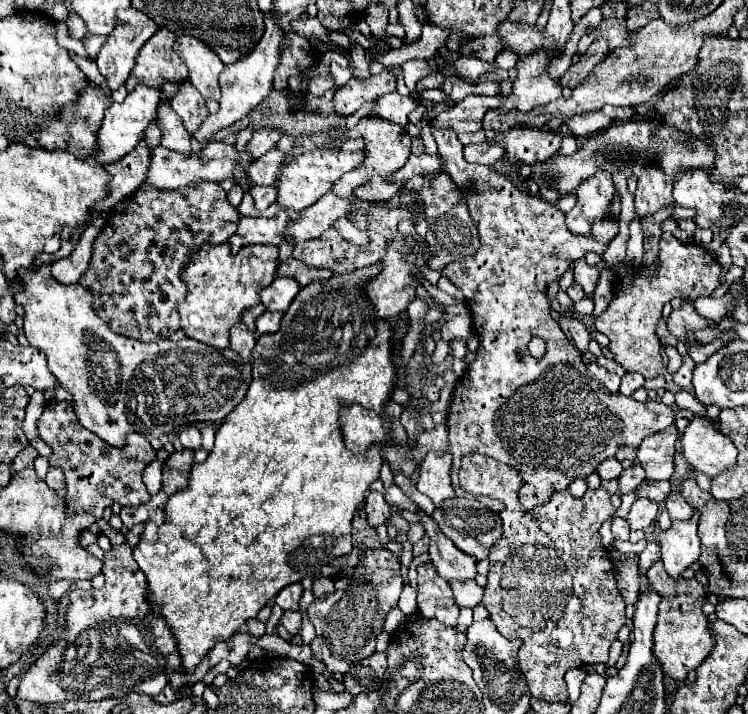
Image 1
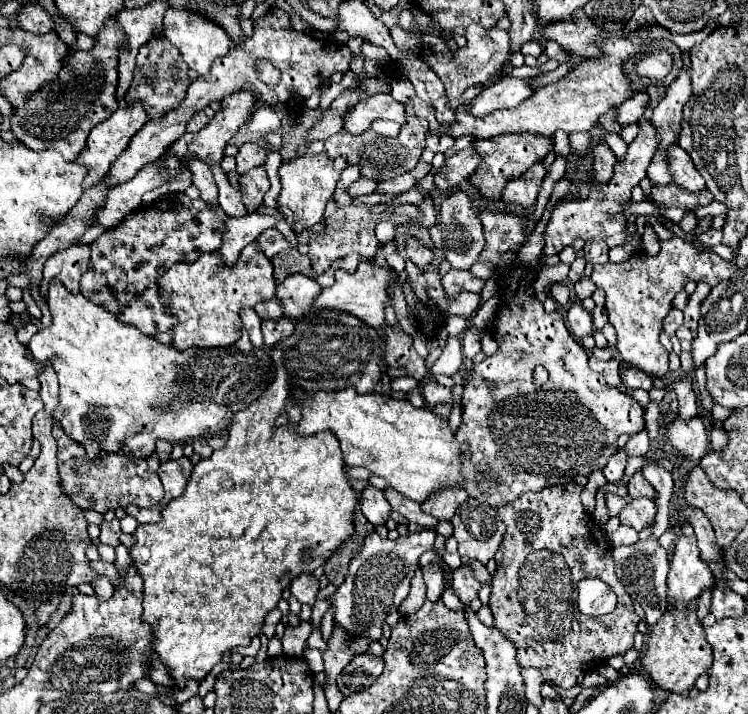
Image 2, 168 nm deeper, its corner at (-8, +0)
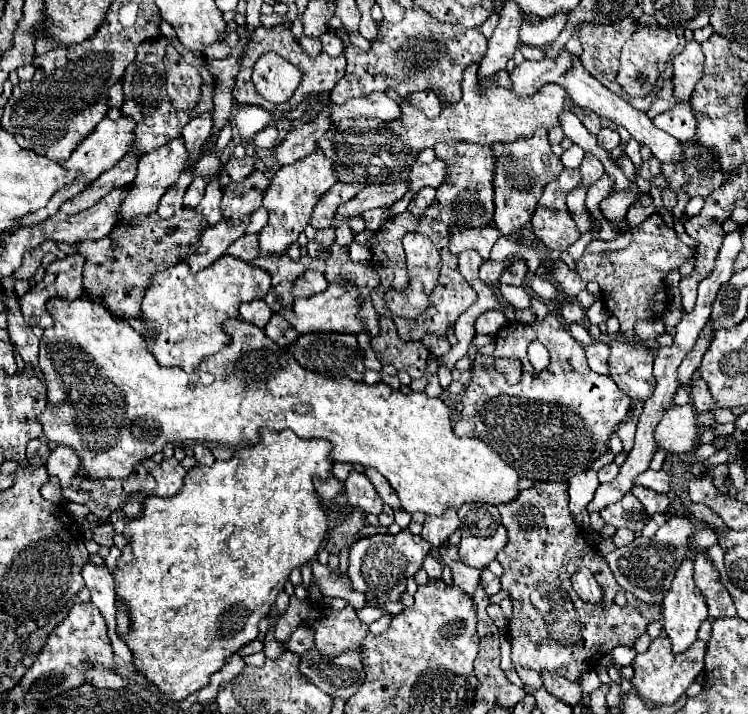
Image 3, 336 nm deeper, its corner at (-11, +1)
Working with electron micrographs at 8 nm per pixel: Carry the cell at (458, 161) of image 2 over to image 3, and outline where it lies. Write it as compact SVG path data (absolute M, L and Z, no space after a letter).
M440 159L424 165L424 163L414 163L408 171L406 181L410 181L410 191L420 191L422 187L438 187L446 177L446 167L440 163Z

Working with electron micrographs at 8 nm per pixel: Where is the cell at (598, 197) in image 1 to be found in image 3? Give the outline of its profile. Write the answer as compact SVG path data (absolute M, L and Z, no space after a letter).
M602 129L598 133L598 143L606 149L606 151L614 151L620 145L620 135L614 129Z

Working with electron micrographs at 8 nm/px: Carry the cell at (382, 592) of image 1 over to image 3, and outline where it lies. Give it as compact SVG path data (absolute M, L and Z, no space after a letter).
M400 531L396 535L364 537L350 547L348 577L356 591L366 593L368 601L376 599L378 605L398 601L402 591L406 591L406 579L412 577L422 567L422 561L428 553L430 543L410 531Z

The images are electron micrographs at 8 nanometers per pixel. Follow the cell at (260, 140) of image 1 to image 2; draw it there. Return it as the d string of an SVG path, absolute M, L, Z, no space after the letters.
M247 142L239 148L239 154L237 154L237 172L239 174L245 174L249 172L251 168L255 166L261 166L267 158L267 150L259 144L253 144L253 142Z

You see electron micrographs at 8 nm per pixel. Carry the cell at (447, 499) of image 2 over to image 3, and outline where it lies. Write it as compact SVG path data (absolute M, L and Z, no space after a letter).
M448 509L442 517L426 517L420 537L424 537L428 543L432 543L432 547L440 547L448 541L448 537L458 527L460 527L460 521L456 515L456 509Z

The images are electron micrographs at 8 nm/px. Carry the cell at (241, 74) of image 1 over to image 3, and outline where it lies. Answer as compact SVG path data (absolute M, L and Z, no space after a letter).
M174 139L166 147L160 147L158 151L152 151L152 153L140 157L136 179L130 183L128 195L120 203L120 211L116 215L116 227L122 225L122 223L132 223L140 215L154 213L158 209L158 203L160 203L162 195L166 193L166 189L172 183L176 183L178 175L182 173L184 165L186 165L186 159L188 159L188 151L184 151L184 141L182 139Z

